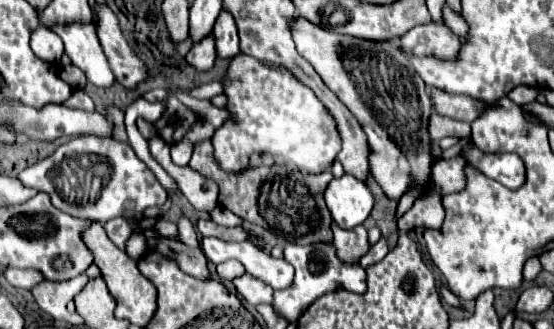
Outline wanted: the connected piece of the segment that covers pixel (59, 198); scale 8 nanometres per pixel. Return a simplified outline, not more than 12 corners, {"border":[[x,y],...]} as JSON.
{"border":[[93,136],[25,168],[75,218],[141,216],[169,198],[129,142]]}

